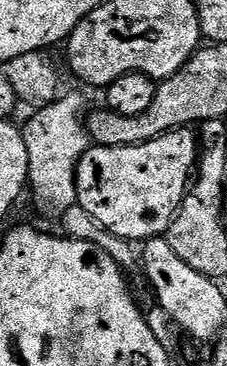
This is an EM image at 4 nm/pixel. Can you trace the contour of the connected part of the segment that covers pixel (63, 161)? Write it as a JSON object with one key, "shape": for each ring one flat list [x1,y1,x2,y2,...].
{"shape":[[79,92,65,94,60,95,51,105,34,111,20,129,28,158,29,190,33,192,38,212,54,220,61,219,66,209,78,203,74,168,91,146,83,119,88,111,87,98]]}

